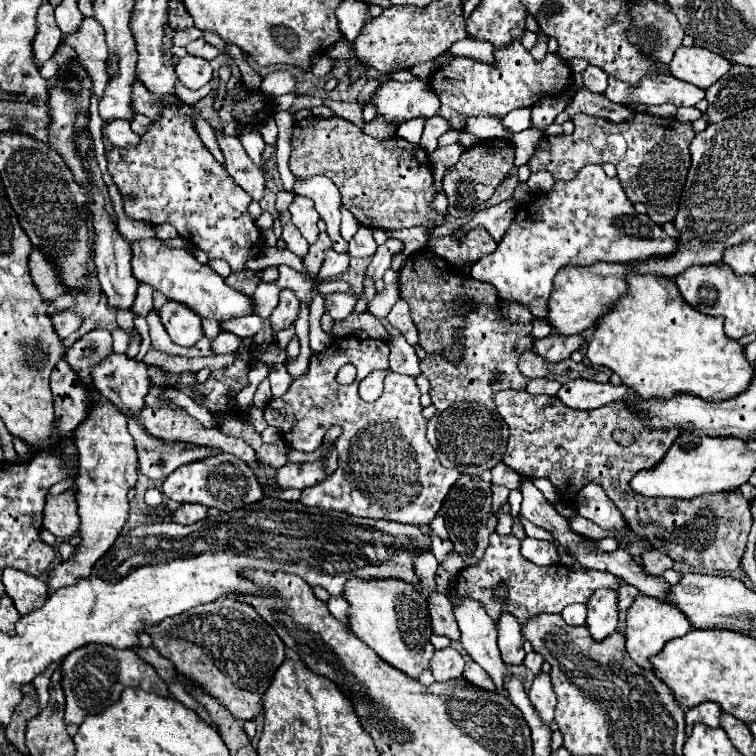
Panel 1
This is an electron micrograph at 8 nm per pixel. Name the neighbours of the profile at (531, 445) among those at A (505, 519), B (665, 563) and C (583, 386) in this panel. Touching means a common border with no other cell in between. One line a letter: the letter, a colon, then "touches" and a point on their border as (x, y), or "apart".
A: apart
B: touches (663, 553)
C: touches (585, 409)

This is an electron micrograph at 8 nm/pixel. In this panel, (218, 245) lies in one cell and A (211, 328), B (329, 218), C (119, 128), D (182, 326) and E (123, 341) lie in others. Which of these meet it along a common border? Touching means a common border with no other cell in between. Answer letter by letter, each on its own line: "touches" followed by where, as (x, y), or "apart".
A: apart
B: apart
C: touches (129, 147)
D: apart
E: apart

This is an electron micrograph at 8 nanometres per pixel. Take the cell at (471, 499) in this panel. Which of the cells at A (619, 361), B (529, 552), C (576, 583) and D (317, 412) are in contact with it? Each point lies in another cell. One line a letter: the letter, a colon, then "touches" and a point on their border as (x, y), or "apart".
A: apart
B: apart
C: touches (483, 553)
D: touches (448, 492)

